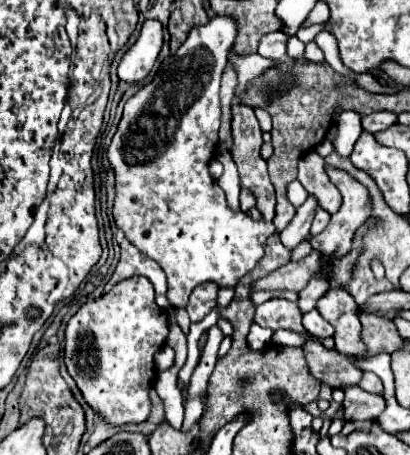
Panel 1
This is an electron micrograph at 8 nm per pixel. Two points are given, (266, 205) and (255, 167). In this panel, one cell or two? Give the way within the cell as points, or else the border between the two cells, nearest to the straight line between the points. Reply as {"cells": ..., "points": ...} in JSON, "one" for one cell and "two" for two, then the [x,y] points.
{"cells":"one","points":[[261,186]]}

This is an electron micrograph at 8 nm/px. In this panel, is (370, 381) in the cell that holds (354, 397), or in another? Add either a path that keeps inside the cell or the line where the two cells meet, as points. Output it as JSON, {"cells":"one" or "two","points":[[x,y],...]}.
{"cells":"two","points":[[358,385],[359,388],[362,388],[367,392],[383,395]]}

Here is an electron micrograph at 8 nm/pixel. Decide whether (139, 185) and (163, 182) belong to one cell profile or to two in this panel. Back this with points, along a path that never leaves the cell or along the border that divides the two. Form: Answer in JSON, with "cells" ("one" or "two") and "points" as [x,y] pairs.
{"cells":"one","points":[[149,185]]}

